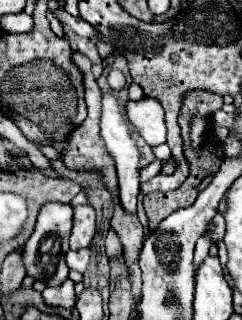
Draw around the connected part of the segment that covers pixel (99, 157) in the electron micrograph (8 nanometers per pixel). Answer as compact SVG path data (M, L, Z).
M79 51L72 55L72 60L83 74L83 84L85 88L85 100L89 106L89 114L85 118L83 124L79 124L67 138L65 142L65 150L61 152L61 160L65 162L65 166L75 168L75 170L99 170L103 174L103 180L107 184L107 188L113 192L113 196L117 198L117 174L115 174L115 162L111 160L111 154L107 152L103 138L101 138L101 128L99 128L99 120L101 120L101 90L95 82L95 77L91 72L91 61Z

